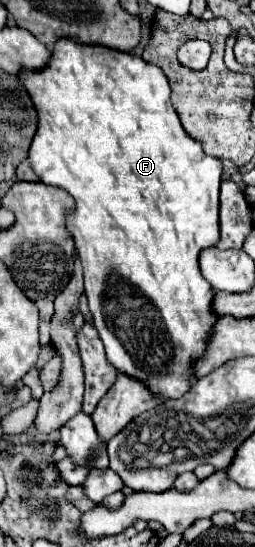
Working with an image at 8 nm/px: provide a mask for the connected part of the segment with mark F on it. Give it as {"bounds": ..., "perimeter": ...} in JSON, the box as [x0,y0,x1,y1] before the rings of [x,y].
{"bounds":[18,39,222,399],"perimeter":[[[64,39],[64,43],[56,43],[52,47],[48,63],[38,71],[22,69],[18,73],[18,81],[26,87],[36,115],[38,115],[38,129],[34,133],[28,159],[34,173],[40,177],[42,183],[64,187],[72,197],[76,207],[66,213],[66,229],[74,239],[76,253],[84,267],[84,291],[88,297],[90,313],[94,317],[94,327],[106,347],[108,361],[122,373],[144,381],[150,391],[158,393],[166,399],[178,399],[192,387],[190,365],[196,357],[204,353],[204,345],[214,325],[216,317],[210,311],[214,289],[202,277],[198,267],[198,253],[206,247],[218,243],[218,191],[220,191],[220,177],[222,177],[222,161],[218,157],[210,157],[202,151],[202,145],[194,141],[180,125],[180,119],[170,103],[170,83],[164,71],[158,65],[146,63],[142,57],[134,53],[124,53],[118,49],[106,49],[104,45],[86,45],[74,39]]]}

